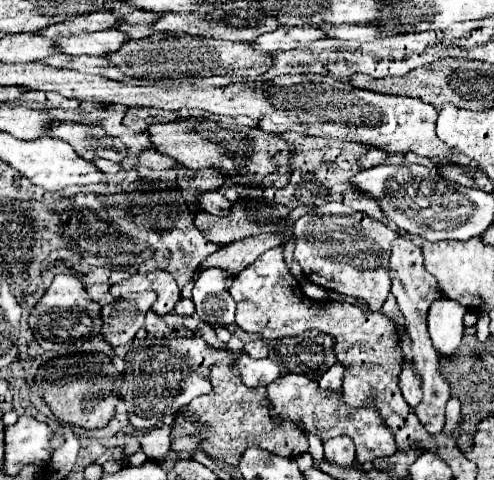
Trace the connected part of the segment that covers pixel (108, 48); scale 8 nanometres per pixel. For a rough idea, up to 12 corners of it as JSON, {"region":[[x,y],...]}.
{"region":[[118,31],[54,39],[64,55],[110,55],[126,43]]}

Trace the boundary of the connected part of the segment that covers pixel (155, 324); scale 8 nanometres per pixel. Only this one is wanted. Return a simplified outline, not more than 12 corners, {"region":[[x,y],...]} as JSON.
{"region":[[146,315],[144,329],[148,335],[168,337],[168,325],[160,315]]}

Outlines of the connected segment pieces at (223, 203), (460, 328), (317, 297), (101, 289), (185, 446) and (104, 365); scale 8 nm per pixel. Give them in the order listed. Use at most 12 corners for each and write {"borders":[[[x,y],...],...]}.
{"borders":[[[206,191],[200,207],[212,215],[226,215],[232,203],[218,191]],[[432,303],[428,331],[434,349],[454,355],[464,335],[466,307]],[[304,281],[304,295],[322,301],[326,299],[326,291]],[[106,283],[88,287],[90,299],[106,305],[114,301]],[[180,437],[172,451],[190,453],[200,447],[196,437]],[[104,353],[40,365],[34,383],[60,421],[100,429],[122,373]]]}

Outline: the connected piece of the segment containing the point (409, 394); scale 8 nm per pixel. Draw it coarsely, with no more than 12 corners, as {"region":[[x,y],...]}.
{"region":[[412,367],[400,373],[400,389],[410,407],[422,399],[422,387]]}

